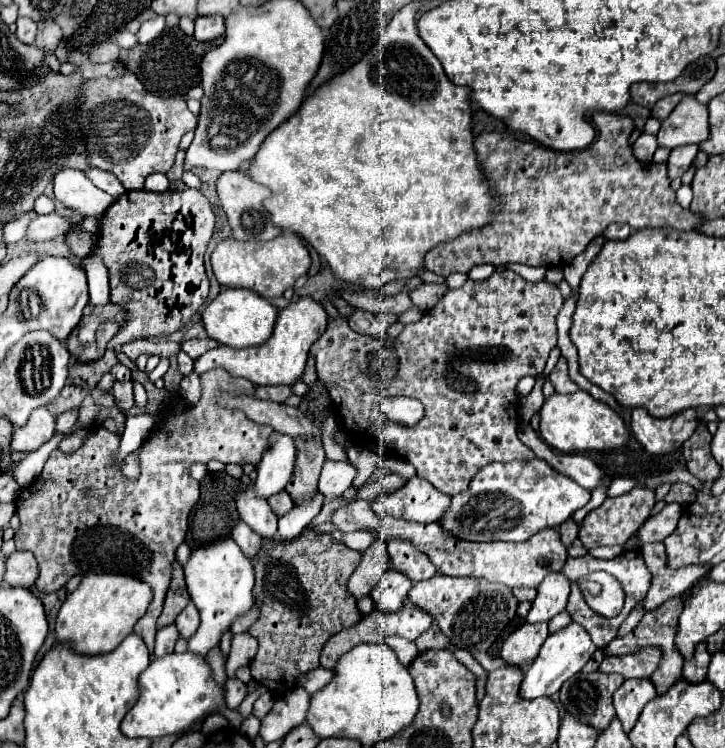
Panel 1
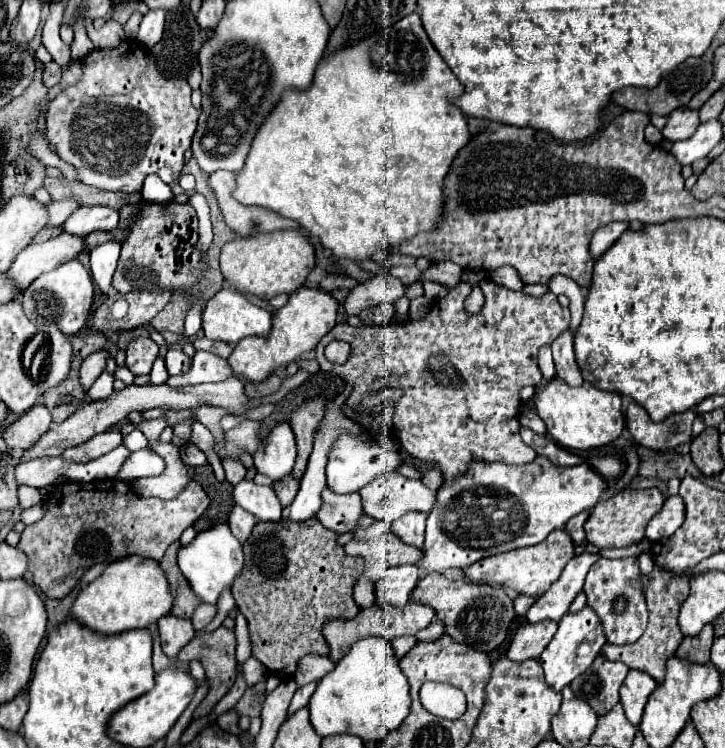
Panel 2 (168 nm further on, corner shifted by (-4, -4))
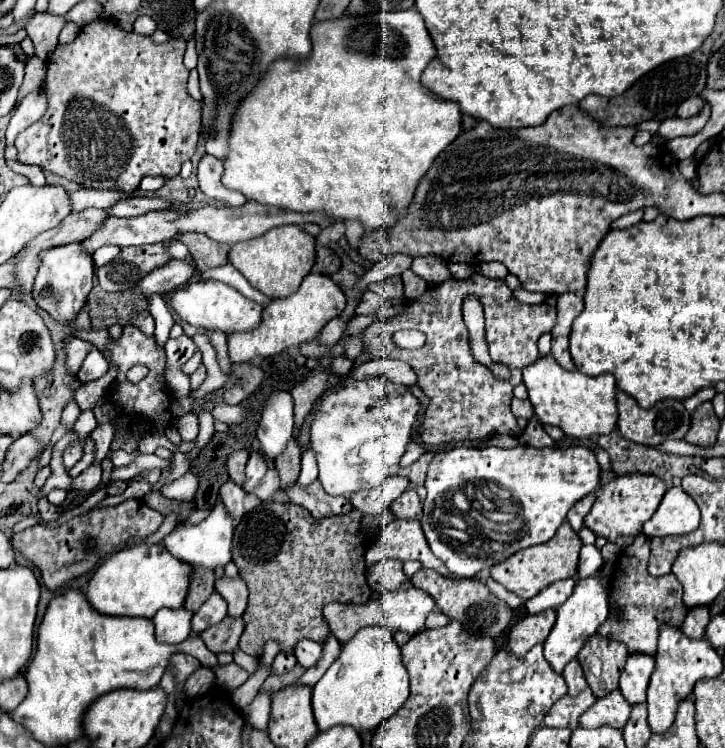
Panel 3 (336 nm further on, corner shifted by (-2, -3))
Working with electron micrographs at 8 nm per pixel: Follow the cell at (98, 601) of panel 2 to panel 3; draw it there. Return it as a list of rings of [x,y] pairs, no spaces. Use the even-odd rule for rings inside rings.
[[[138,543],[116,551],[96,569],[94,577],[88,583],[86,597],[90,605],[104,615],[128,615],[150,619],[162,607],[178,609],[184,605],[192,571],[194,569],[188,567],[188,563],[172,557],[172,553],[168,553],[162,543]]]

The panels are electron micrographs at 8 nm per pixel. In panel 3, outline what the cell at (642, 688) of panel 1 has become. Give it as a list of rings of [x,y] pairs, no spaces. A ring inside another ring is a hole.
[[[630,653],[624,665],[624,673],[620,675],[620,691],[630,705],[638,705],[646,701],[646,689],[650,675],[654,671],[654,657]]]

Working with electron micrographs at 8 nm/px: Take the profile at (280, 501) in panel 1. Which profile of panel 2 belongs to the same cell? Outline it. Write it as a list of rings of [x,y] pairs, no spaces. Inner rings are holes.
[[[290,474],[290,476],[282,478],[282,480],[278,480],[272,488],[274,488],[274,492],[276,492],[280,504],[286,508],[286,506],[290,506],[292,500],[296,498],[296,492],[298,492],[298,480],[294,480],[292,474]]]

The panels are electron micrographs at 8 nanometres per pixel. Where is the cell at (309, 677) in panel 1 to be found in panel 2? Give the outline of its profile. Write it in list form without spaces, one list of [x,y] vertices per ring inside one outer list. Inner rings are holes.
[[[306,656],[298,664],[294,680],[296,680],[298,688],[302,688],[310,682],[320,682],[332,670],[334,670],[334,662],[330,662],[330,658],[326,658],[326,656]]]

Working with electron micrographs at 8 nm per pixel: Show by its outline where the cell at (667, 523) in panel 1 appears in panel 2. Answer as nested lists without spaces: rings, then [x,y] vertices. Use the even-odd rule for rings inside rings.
[[[670,496],[660,512],[648,522],[646,538],[652,542],[670,538],[684,522],[684,502],[680,496]]]

